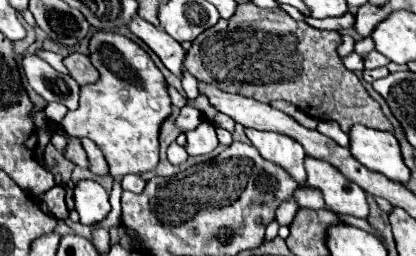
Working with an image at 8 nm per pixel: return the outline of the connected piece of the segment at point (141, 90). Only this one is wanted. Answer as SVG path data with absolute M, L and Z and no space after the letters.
M94 32L88 50L88 58L98 68L100 80L82 88L80 106L62 118L62 128L70 136L94 140L114 178L154 170L158 164L158 130L170 114L170 98L162 72L146 50L116 32Z

